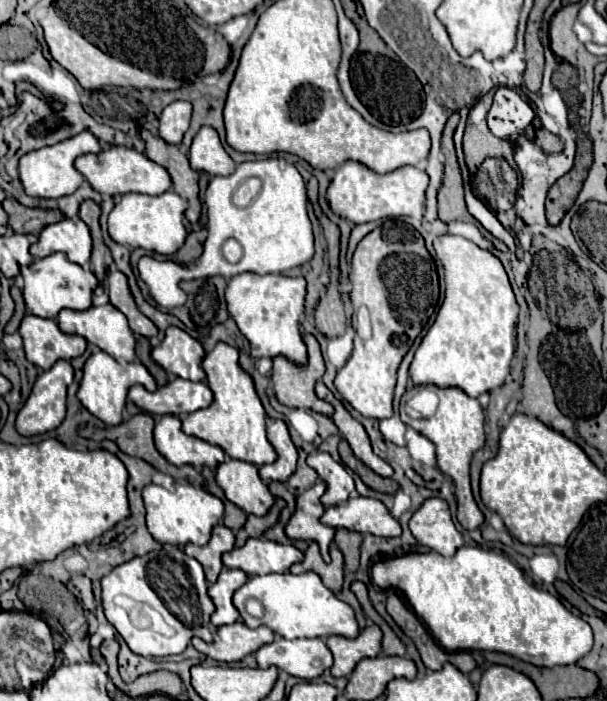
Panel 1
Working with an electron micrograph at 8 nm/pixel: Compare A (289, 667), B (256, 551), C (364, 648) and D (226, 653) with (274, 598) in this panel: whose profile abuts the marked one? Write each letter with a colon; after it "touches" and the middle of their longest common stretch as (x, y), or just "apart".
A: touches (299, 637)
B: touches (270, 573)
C: touches (344, 636)
D: touches (257, 626)

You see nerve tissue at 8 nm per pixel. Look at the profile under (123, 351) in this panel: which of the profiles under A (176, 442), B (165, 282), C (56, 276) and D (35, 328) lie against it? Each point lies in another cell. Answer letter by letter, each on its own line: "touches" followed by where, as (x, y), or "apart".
A: apart
B: apart
C: touches (72, 309)
D: touches (71, 333)

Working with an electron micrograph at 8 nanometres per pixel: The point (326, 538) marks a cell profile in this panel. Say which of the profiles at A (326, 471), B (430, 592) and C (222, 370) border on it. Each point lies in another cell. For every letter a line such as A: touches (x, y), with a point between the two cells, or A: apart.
A: touches (323, 493)
B: apart
C: apart

